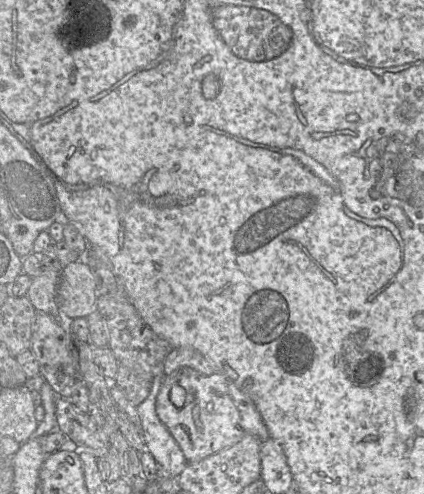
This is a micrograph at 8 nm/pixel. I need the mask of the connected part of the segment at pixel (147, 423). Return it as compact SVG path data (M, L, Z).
M156 375L147 398L137 406L141 420L140 431L145 449L155 458L163 474L177 478L187 466L187 460L179 445L160 421L156 409L156 397L165 375Z

